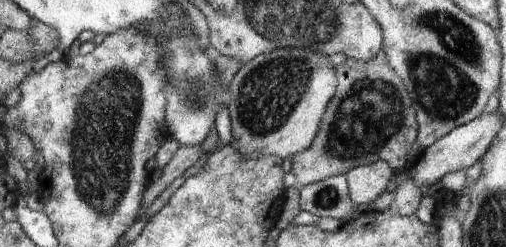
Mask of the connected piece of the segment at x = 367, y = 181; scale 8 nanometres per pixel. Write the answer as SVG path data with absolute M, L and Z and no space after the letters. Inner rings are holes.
M387 161L362 165L349 171L346 177L355 205L375 201L386 191L387 183L396 175L397 173Z

